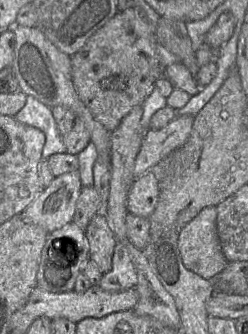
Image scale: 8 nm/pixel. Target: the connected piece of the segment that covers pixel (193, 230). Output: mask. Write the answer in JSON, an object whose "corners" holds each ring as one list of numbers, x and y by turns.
{"corners":[[207,206,181,229,178,236,184,266,207,280,214,280,228,263,219,243,216,219,216,206]]}

